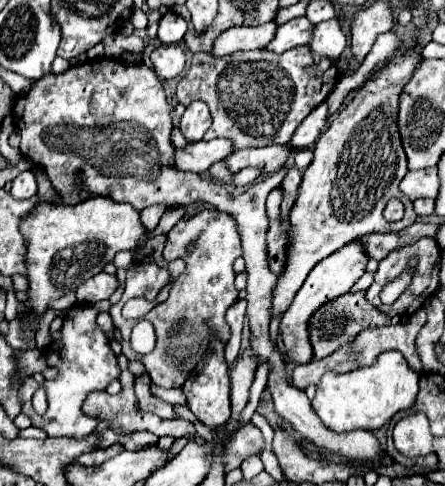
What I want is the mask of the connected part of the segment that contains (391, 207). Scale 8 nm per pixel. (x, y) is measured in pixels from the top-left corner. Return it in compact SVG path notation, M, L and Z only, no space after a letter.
M390 199L384 209L384 218L402 218L404 215L404 205L400 199Z

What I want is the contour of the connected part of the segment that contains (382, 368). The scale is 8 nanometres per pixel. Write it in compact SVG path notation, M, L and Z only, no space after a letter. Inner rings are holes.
M388 351L382 353L378 363L372 367L362 367L350 373L326 373L316 387L312 409L330 431L374 431L388 423L398 411L414 405L414 397L418 395L418 377L420 373L414 373L398 351Z

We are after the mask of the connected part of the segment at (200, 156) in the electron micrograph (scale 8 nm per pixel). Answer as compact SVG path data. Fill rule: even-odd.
M230 139L196 141L184 149L176 151L176 167L182 171L204 173L216 161L224 161L234 153L234 143Z

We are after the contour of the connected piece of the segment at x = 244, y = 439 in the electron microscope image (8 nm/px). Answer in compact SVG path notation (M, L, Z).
M250 423L240 427L238 431L234 431L232 441L226 445L226 469L236 469L242 465L244 459L248 459L250 455L262 455L264 449L264 437L262 433Z

